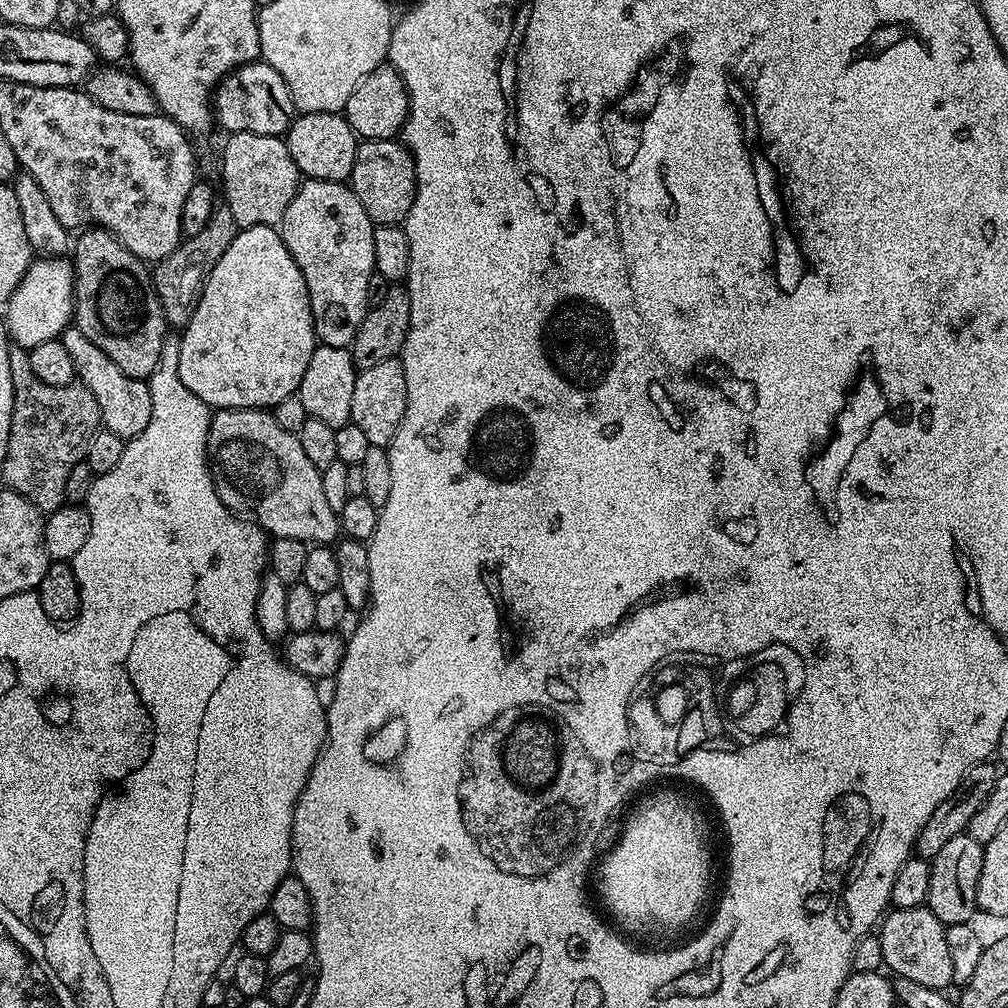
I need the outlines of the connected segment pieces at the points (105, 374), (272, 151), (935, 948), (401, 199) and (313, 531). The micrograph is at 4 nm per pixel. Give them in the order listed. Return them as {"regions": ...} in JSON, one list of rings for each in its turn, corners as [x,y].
{"regions":[[[[69,326],[62,339],[66,351],[70,353],[70,362],[74,362],[76,380],[84,384],[86,390],[94,394],[94,402],[98,402],[103,431],[118,434],[118,438],[122,438],[125,442],[142,434],[142,430],[150,426],[152,413],[148,381],[122,374],[122,370],[118,370],[118,366],[114,366],[114,362],[110,362],[110,358],[106,358],[106,354],[102,354],[102,350],[98,350],[98,346],[94,346],[94,342],[90,342],[90,338],[86,338],[86,334],[82,334],[82,330],[78,327]]],[[[233,132],[224,144],[224,157],[220,160],[220,176],[224,179],[222,188],[223,203],[234,214],[237,229],[279,225],[282,214],[286,214],[286,206],[294,202],[294,194],[301,186],[302,177],[294,158],[290,158],[287,139],[270,134],[246,134]]],[[[926,906],[892,908],[881,919],[878,935],[882,942],[884,968],[889,973],[918,982],[921,986],[941,990],[947,989],[952,984],[954,969],[950,963],[950,949],[946,946],[946,925]]],[[[366,140],[357,143],[350,187],[358,202],[362,202],[373,225],[403,225],[416,197],[416,171],[411,152],[396,140]]],[[[222,408],[213,411],[210,430],[208,431],[208,467],[212,469],[212,481],[216,487],[218,498],[222,498],[224,505],[231,512],[251,518],[268,533],[269,537],[298,538],[305,542],[311,542],[316,546],[332,546],[341,539],[339,515],[334,510],[330,510],[330,505],[326,502],[326,494],[322,491],[321,469],[316,468],[314,462],[310,462],[310,458],[306,458],[306,454],[302,451],[302,446],[300,445],[299,435],[282,430],[282,426],[278,426],[276,417],[271,411],[258,408]]]]}

